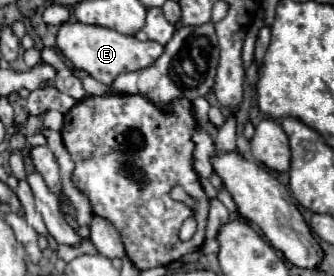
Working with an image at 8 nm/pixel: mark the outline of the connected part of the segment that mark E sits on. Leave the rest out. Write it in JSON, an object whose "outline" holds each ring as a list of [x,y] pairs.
{"outline":[[[62,23],[56,35],[56,45],[62,55],[72,61],[74,67],[88,71],[96,81],[104,85],[112,85],[116,75],[126,71],[138,71],[152,65],[162,53],[164,47],[156,41],[138,41],[136,37],[122,35],[114,29],[106,29],[100,25],[84,25],[84,23]]]}

